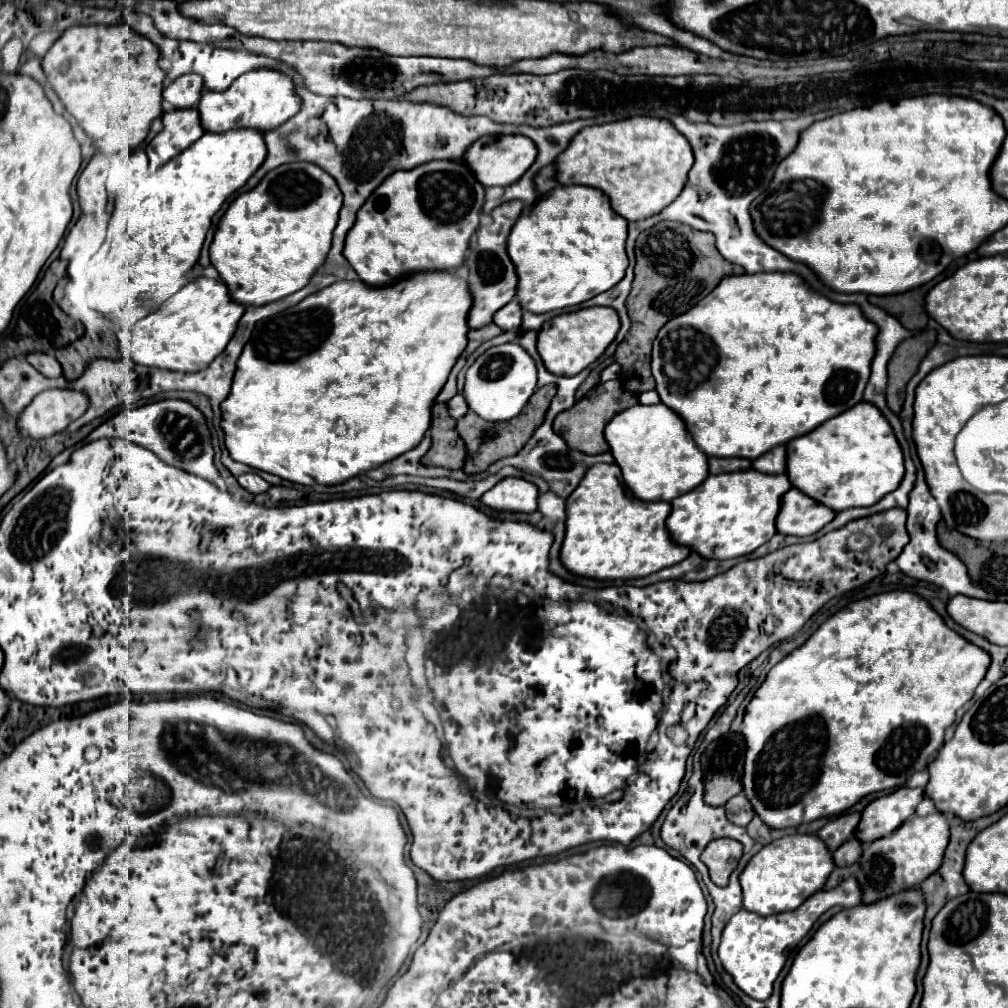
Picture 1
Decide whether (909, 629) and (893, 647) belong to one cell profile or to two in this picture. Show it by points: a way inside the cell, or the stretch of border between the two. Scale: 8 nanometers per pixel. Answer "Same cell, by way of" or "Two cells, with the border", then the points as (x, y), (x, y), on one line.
Same cell, by way of (901, 639)

